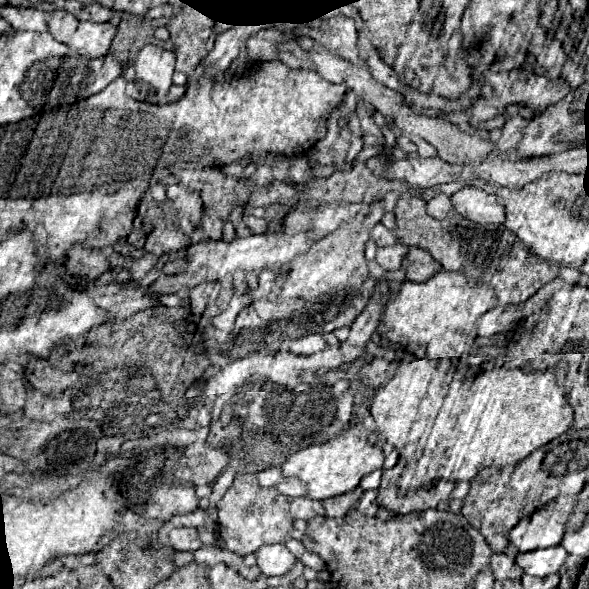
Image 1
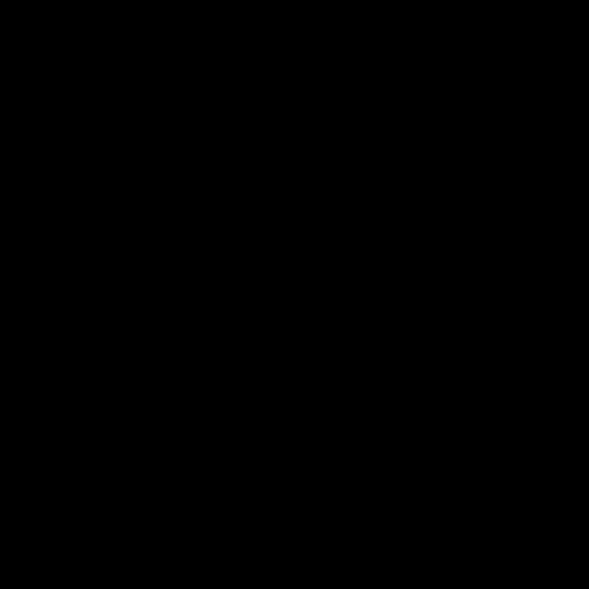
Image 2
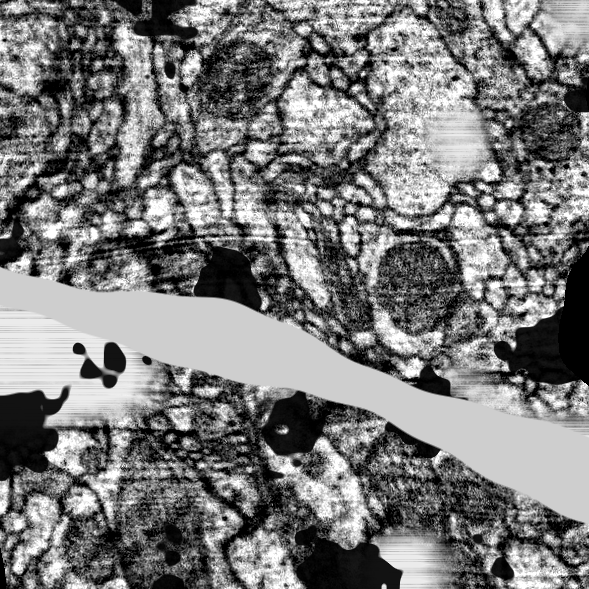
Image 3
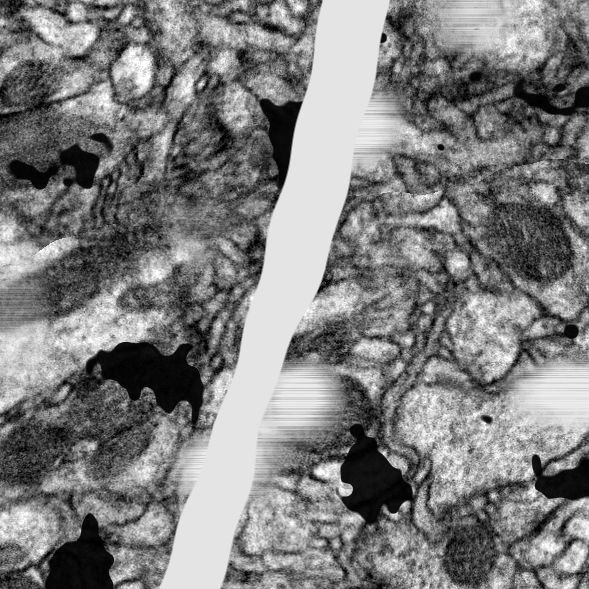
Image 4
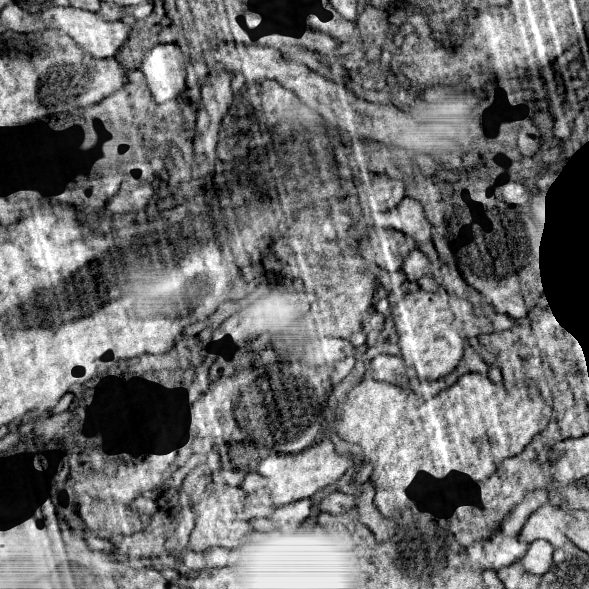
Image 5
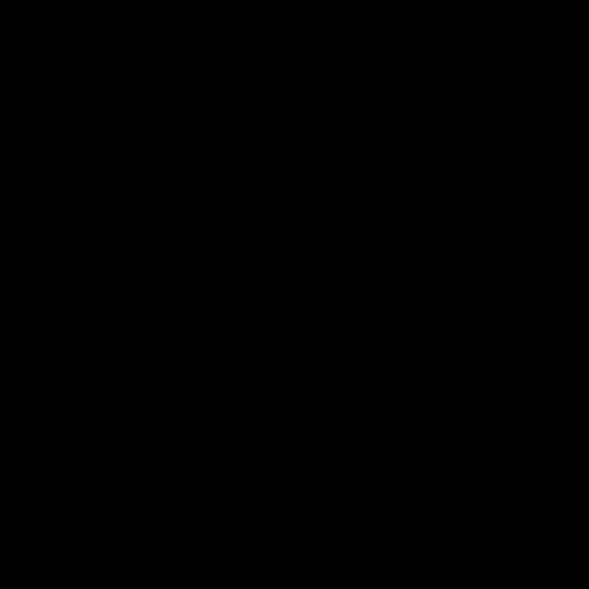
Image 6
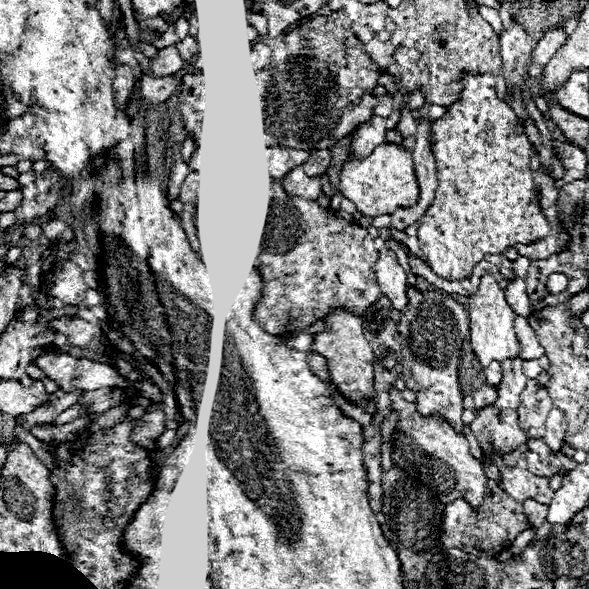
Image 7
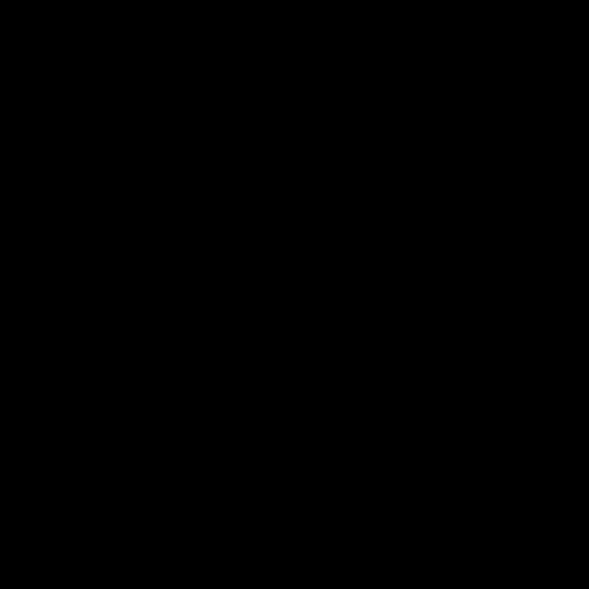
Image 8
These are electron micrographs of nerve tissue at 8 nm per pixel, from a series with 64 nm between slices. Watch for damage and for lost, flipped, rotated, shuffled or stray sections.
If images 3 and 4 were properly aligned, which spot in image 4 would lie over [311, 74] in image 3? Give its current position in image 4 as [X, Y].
[542, 318]

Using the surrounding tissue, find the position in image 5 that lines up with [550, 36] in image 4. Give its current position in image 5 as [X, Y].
[563, 30]

